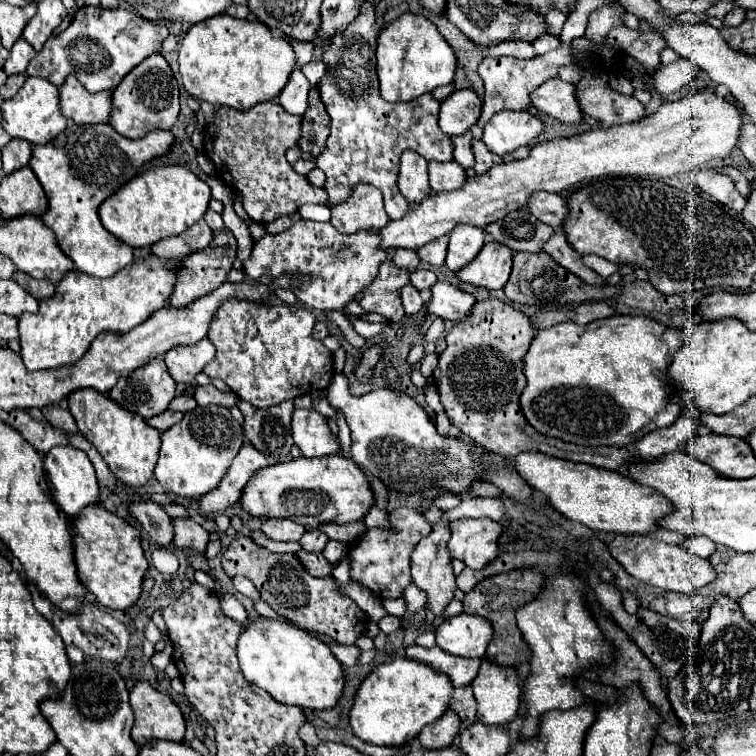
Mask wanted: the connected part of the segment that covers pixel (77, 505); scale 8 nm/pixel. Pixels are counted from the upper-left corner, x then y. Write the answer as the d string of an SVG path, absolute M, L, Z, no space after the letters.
M56 446L46 454L44 468L46 468L48 480L52 486L52 498L58 502L58 506L70 518L76 518L80 514L80 510L84 510L86 506L100 502L100 486L96 480L94 466L92 466L90 458L86 456L86 452L76 450L72 446Z

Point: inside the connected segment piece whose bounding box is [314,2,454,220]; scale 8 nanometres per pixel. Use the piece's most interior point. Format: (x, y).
(367, 135)

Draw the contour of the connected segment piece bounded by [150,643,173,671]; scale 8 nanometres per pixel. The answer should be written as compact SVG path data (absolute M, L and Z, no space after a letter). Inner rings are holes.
M168 643L164 650L155 655L150 659L152 665L160 671L164 671L166 667L173 661L173 645Z

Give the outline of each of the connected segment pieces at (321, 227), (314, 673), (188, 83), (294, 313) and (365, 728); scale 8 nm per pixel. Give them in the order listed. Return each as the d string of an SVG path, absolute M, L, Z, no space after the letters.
M298 220L292 228L288 228L282 234L266 234L262 240L258 240L254 244L252 256L244 262L244 274L252 282L258 282L262 276L310 276L310 280L300 280L300 286L292 288L294 296L312 310L342 312L362 338L372 338L374 334L390 326L392 321L378 324L362 320L354 314L348 314L346 304L354 302L358 294L366 288L366 284L370 284L372 278L376 278L384 258L388 258L388 250L380 248L380 234L374 230L344 236L332 224Z
M262 616L250 622L240 636L238 660L244 676L252 684L264 688L280 704L300 706L304 710L334 708L346 682L342 664L324 642L310 636L306 630Z
M222 12L190 26L178 48L178 64L182 84L192 98L248 110L282 92L296 66L296 54L288 40L276 38L268 26Z
M228 300L212 318L208 338L216 346L216 358L206 364L204 372L226 382L240 400L254 408L270 408L284 400L326 390L334 376L334 362L332 352L312 336L314 324L316 316L306 308Z
M394 658L392 662L376 666L366 680L362 680L350 710L352 732L376 746L402 746L418 736L418 732L440 720L448 710L452 698L452 682L440 670L428 668L422 662L408 658Z

